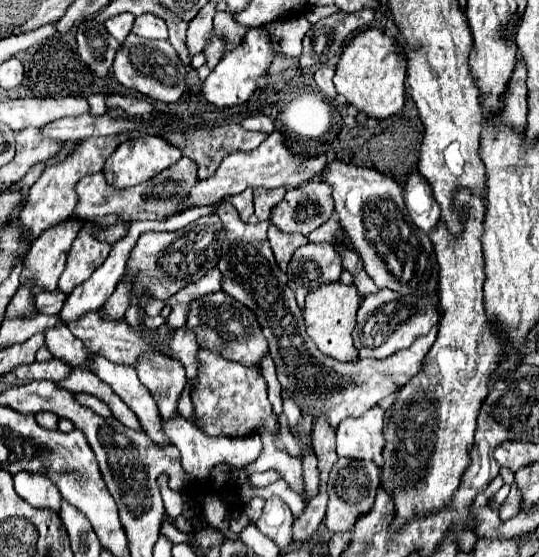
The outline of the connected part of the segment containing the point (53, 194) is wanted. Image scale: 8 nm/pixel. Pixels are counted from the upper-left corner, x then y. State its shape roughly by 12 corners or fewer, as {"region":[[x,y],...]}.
{"region":[[119,137],[83,141],[45,167],[19,225],[31,237],[69,219],[75,185],[103,169]]}

